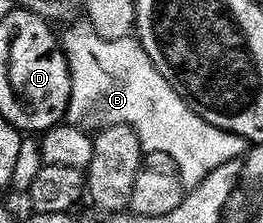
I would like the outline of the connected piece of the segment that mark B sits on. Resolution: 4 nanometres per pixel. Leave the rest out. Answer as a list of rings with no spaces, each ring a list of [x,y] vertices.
[[[87,20],[74,21],[66,30],[69,31],[62,33],[59,41],[71,72],[71,100],[64,117],[68,125],[86,132],[100,132],[109,126],[132,126],[146,155],[166,154],[174,162],[172,165],[176,173],[180,174],[186,191],[194,190],[196,186],[203,184],[203,180],[207,180],[207,176],[211,176],[215,168],[223,168],[223,164],[245,157],[246,142],[231,132],[207,124],[207,120],[199,117],[181,99],[179,92],[175,92],[175,88],[167,80],[163,80],[163,76],[136,37],[103,40]]]

